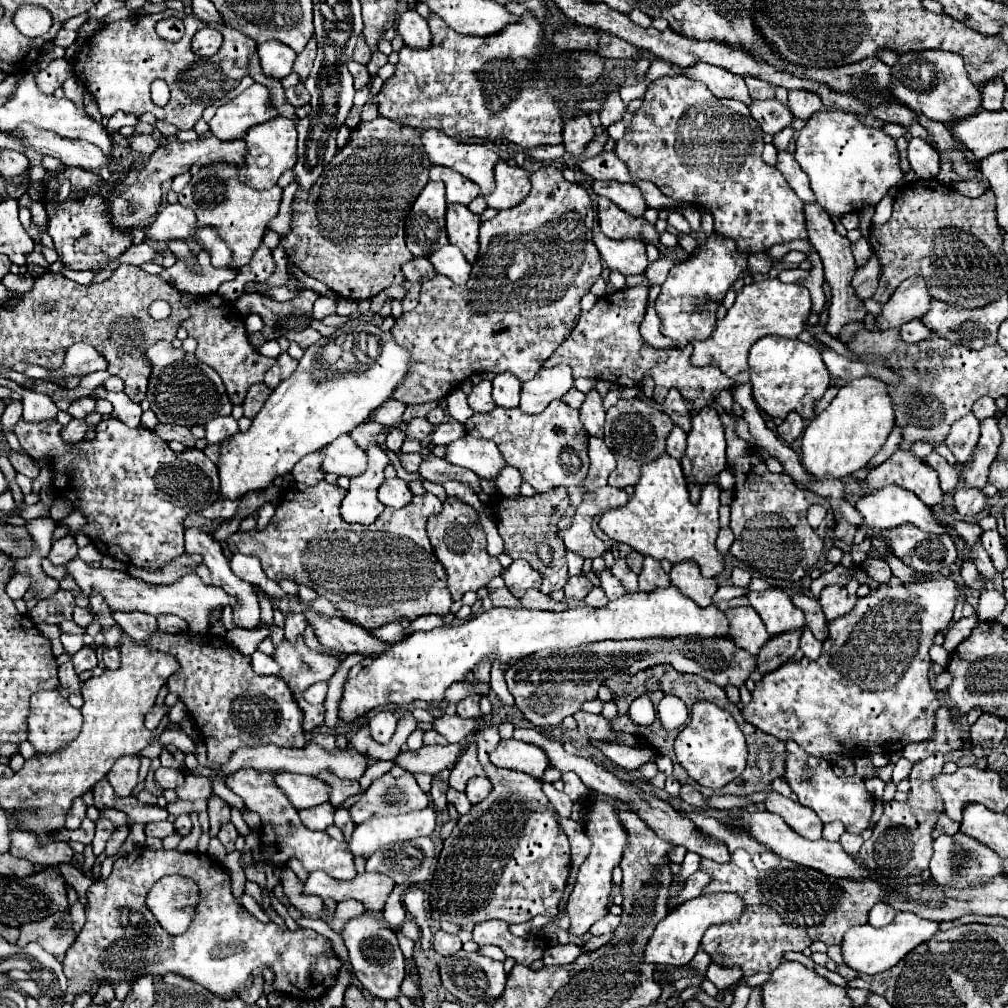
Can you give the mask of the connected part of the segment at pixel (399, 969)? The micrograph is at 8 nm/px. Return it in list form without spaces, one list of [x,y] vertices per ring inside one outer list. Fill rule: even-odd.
[[[364,913],[356,919],[348,919],[340,935],[348,947],[350,961],[360,983],[378,999],[396,999],[404,979],[404,955],[398,947],[396,933],[388,927],[388,923],[370,913]]]

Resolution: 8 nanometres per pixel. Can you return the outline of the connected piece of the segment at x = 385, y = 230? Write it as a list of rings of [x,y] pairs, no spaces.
[[[386,117],[360,123],[352,131],[346,147],[342,147],[338,155],[334,155],[330,167],[322,171],[312,191],[296,193],[292,205],[292,231],[282,237],[282,247],[292,257],[294,265],[302,269],[302,273],[324,281],[324,285],[346,299],[372,299],[394,283],[404,285],[406,277],[402,275],[402,265],[414,259],[404,243],[404,219],[422,187],[430,181],[430,167],[432,163],[422,149],[420,129]]]

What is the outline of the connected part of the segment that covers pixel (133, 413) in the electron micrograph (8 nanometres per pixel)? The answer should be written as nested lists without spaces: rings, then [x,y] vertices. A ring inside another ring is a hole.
[[[98,387],[94,393],[98,399],[108,399],[112,403],[112,407],[114,407],[112,417],[114,419],[126,423],[128,427],[140,427],[142,409],[126,393],[112,393],[112,391],[106,391],[104,387]]]

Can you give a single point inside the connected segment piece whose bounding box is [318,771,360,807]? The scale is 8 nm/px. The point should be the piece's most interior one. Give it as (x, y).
(341, 788)

